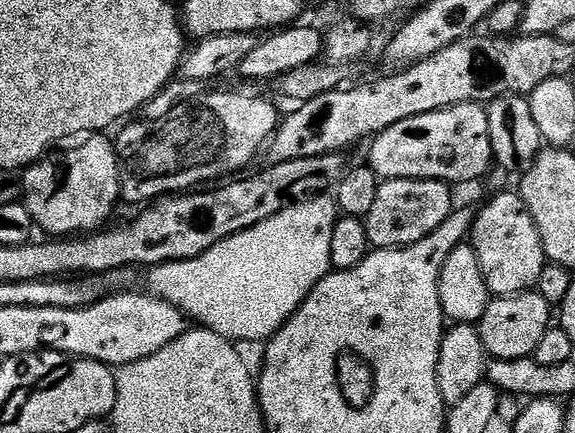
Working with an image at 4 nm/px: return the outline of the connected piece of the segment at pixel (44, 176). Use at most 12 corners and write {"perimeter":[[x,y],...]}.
{"perimeter":[[89,135],[23,173],[53,239],[100,230],[121,201],[117,147]]}

